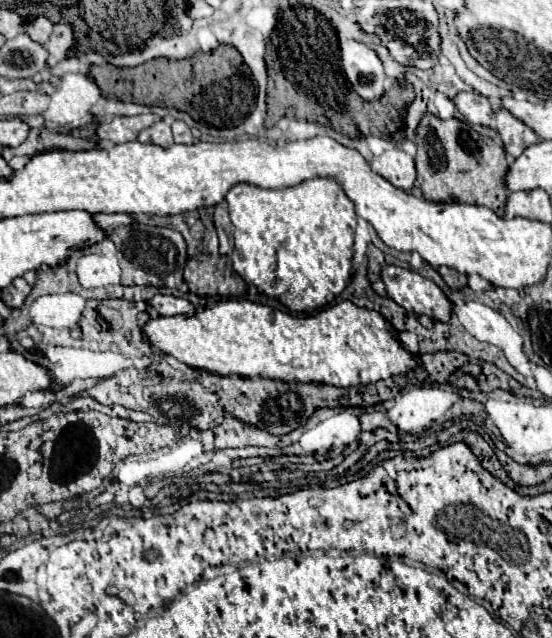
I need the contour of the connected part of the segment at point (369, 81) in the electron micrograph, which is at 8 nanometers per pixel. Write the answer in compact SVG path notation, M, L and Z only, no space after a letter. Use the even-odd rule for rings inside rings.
M358 40L342 44L342 68L352 88L368 102L378 100L386 92L386 74L374 50Z

